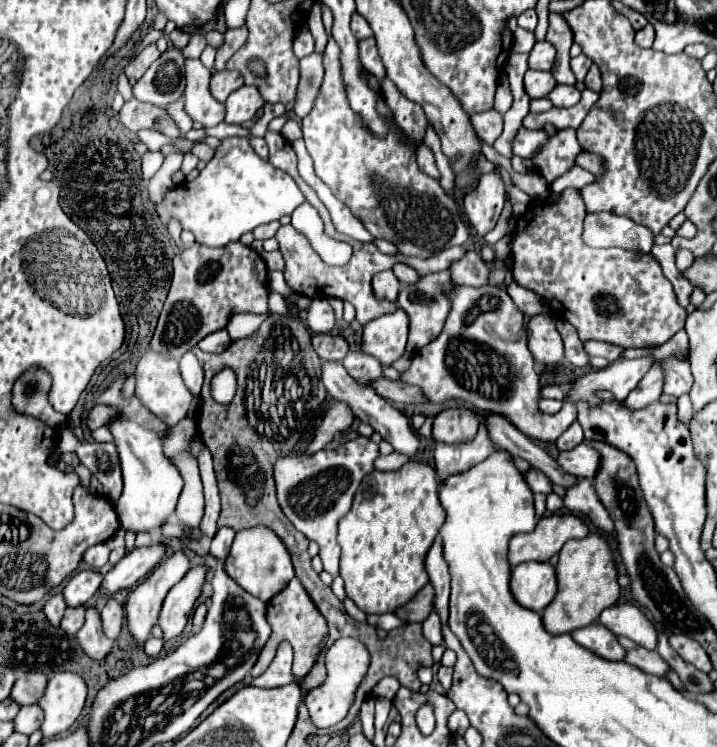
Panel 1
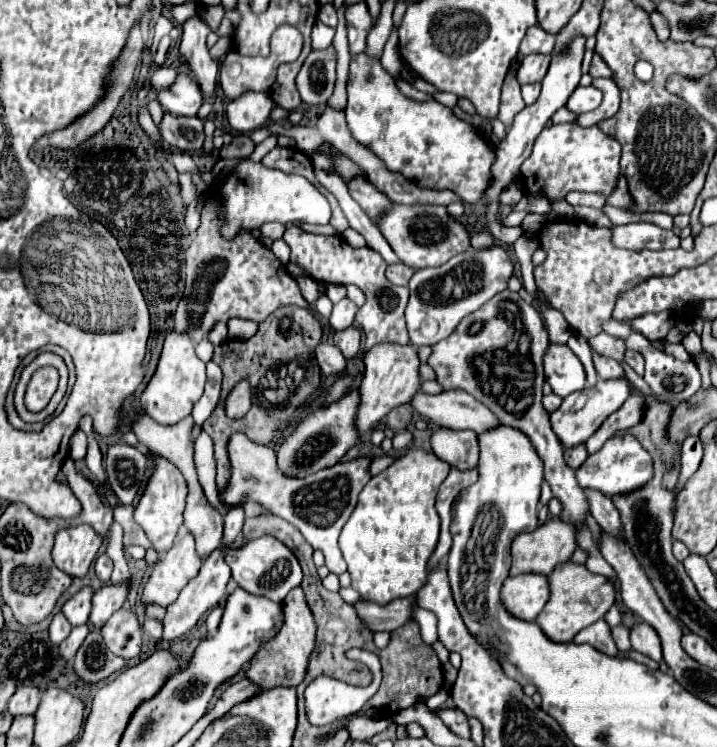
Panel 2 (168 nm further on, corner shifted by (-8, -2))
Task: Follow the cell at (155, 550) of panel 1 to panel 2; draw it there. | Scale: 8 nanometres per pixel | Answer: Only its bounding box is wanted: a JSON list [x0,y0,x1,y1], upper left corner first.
[88,584,128,628]

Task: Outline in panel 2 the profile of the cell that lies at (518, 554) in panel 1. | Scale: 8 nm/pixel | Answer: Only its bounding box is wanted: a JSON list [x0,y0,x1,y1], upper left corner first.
[510,518,576,576]

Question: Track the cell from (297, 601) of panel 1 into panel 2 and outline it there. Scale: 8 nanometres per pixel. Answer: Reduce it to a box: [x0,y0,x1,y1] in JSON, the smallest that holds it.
[246,588,316,692]

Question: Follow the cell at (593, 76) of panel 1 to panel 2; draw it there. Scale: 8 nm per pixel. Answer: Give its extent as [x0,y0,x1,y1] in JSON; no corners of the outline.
[590,54,612,78]

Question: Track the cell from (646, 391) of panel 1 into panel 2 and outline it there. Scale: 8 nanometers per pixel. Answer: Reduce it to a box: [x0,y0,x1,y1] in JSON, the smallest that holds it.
[586,396,644,456]

